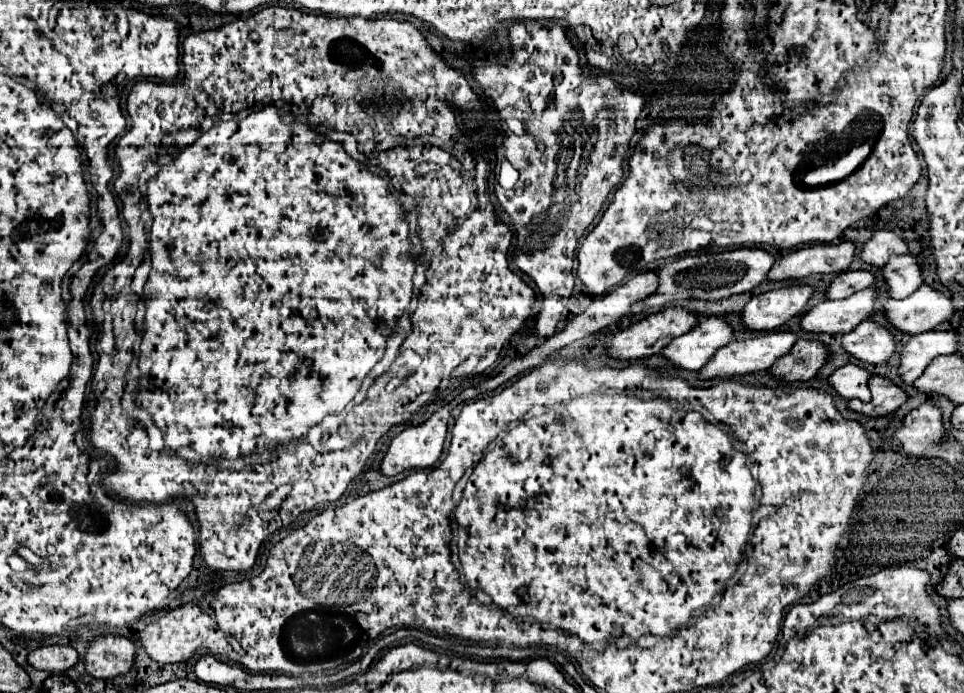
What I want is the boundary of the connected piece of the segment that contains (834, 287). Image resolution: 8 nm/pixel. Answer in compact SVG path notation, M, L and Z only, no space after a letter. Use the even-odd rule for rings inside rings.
M845 271L837 275L825 289L825 299L845 299L861 289L867 289L875 283L871 271Z

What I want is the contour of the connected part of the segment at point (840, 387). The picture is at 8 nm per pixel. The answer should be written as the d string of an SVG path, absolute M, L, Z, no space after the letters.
M843 365L839 367L833 375L827 377L827 383L843 397L843 399L861 399L861 401L869 401L871 399L871 391L867 387L869 381L869 373L863 367L857 365Z

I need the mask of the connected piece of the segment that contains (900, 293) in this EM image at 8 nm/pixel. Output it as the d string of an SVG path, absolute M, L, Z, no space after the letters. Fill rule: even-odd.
M907 253L889 257L889 263L883 267L883 279L887 285L887 293L893 299L905 299L923 283L917 259Z

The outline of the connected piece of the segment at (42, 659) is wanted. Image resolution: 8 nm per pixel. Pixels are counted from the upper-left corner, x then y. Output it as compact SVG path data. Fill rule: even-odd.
M51 645L33 649L27 655L29 665L47 673L63 673L77 663L77 651L69 645Z

